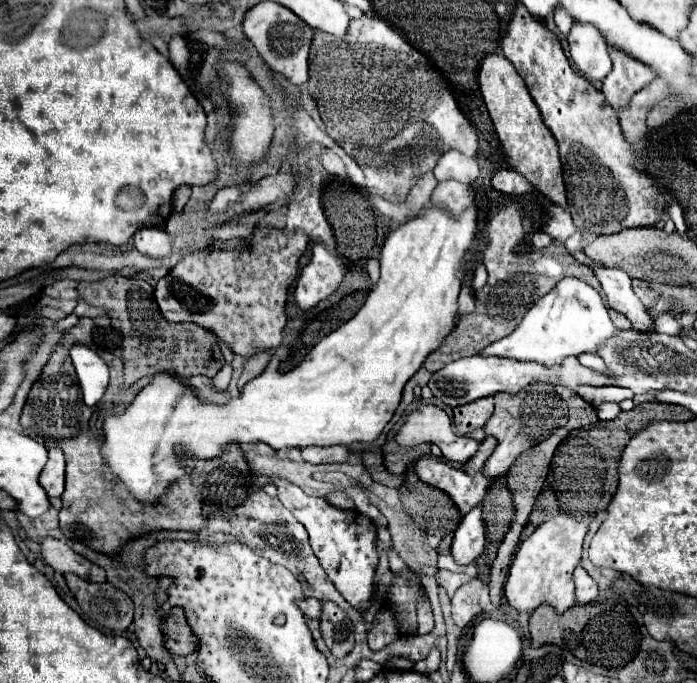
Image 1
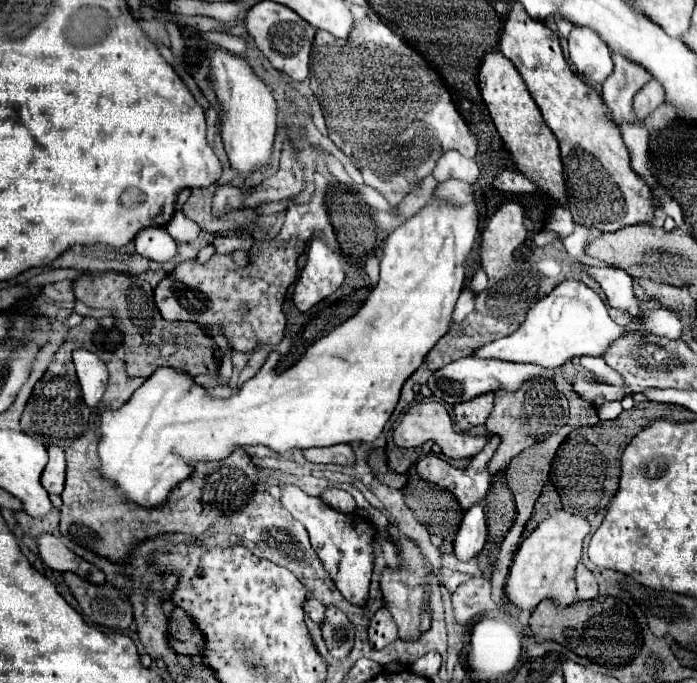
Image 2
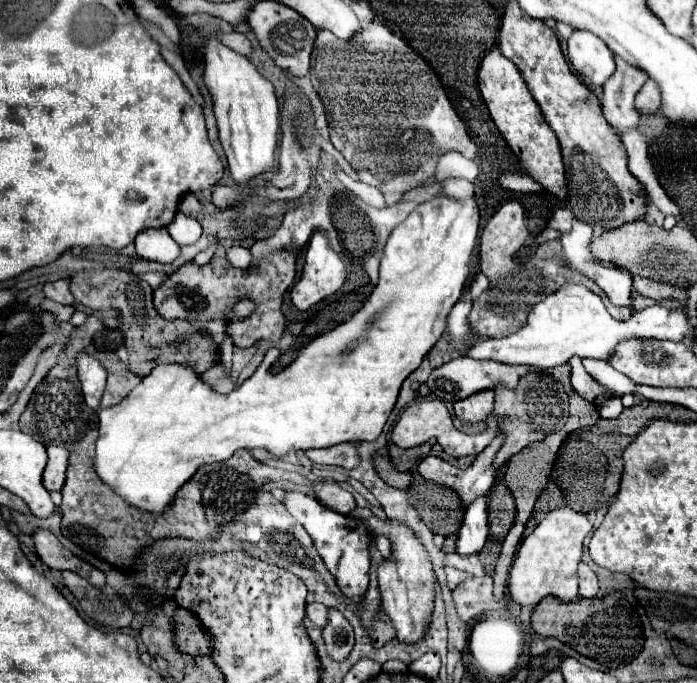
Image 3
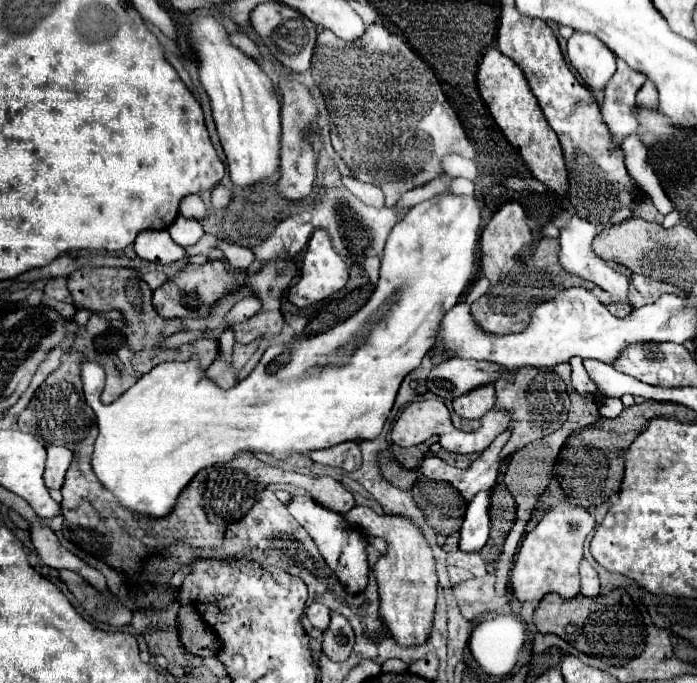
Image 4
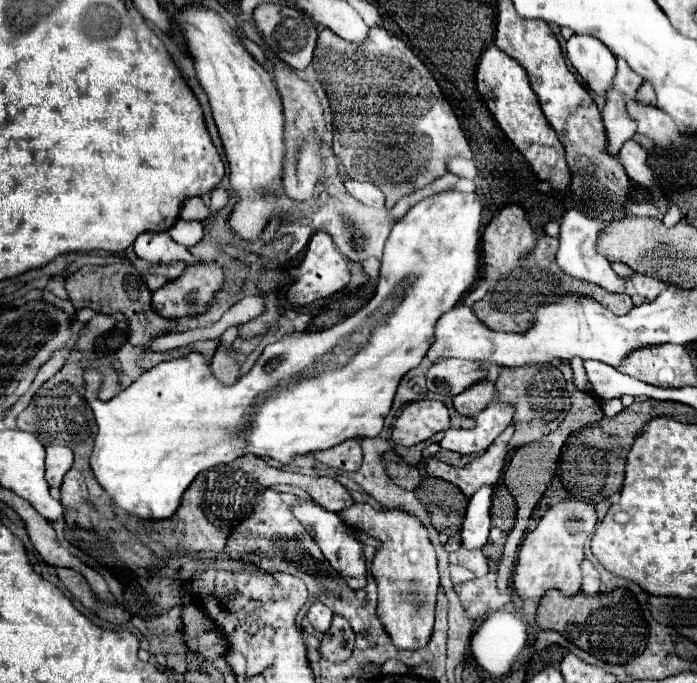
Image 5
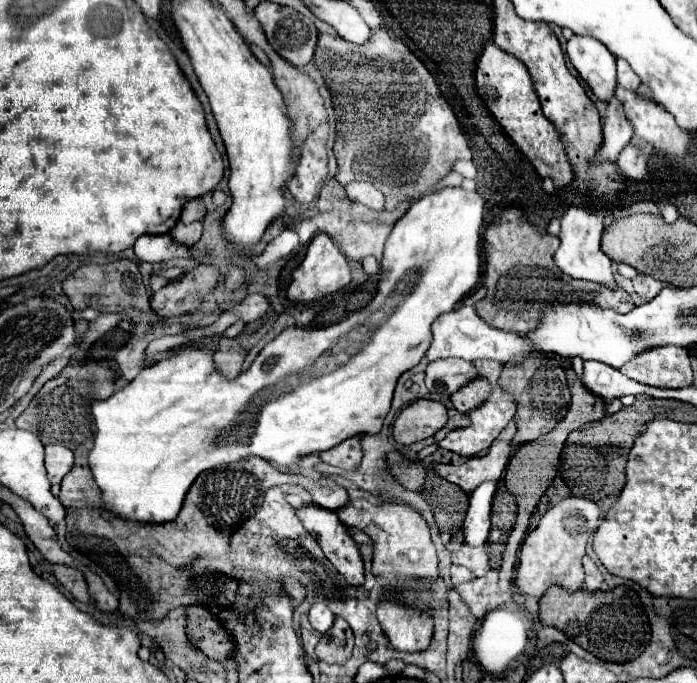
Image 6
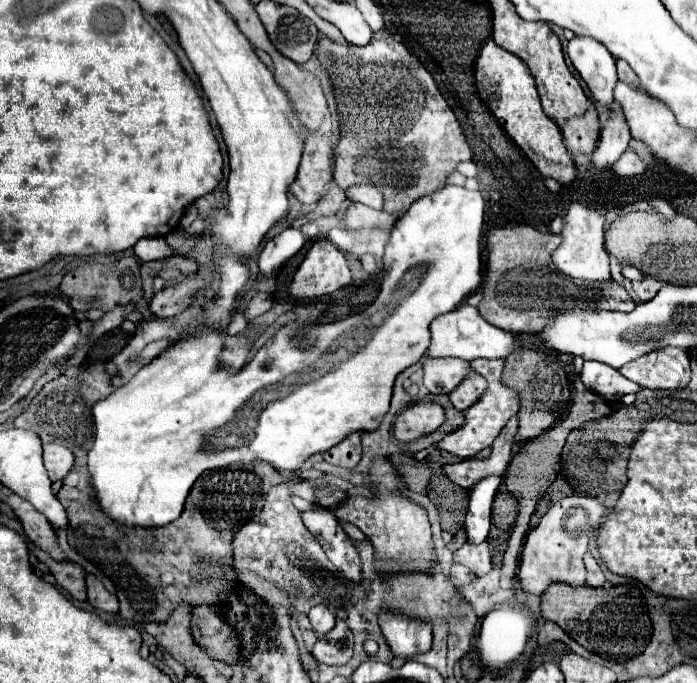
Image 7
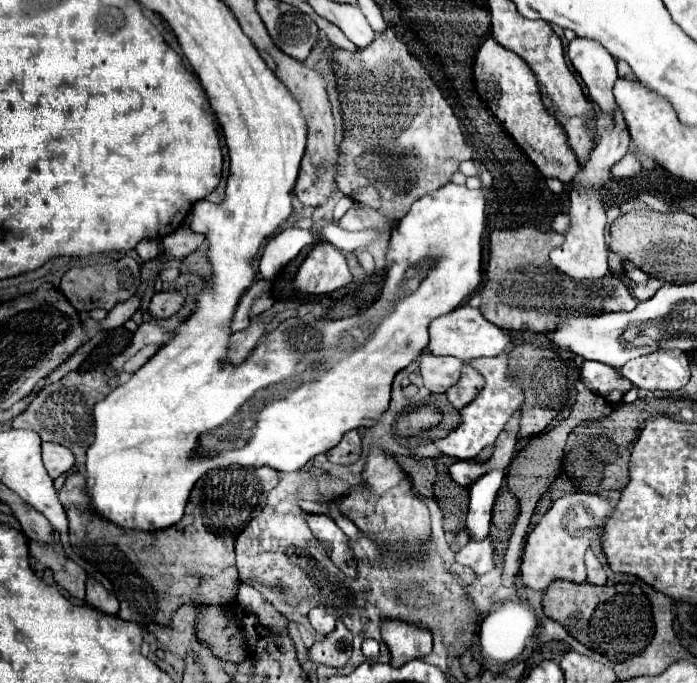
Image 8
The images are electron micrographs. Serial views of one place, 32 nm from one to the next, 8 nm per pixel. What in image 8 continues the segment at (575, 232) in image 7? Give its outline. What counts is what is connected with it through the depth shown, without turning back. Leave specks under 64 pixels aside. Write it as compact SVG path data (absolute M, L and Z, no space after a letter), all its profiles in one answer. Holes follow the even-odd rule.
M616 108L612 126L600 136L588 164L576 174L572 182L572 204L568 212L568 216L572 216L572 224L568 226L568 232L564 232L564 242L550 252L550 260L558 270L572 276L574 280L596 280L610 274L608 250L604 240L606 212L602 202L602 188L610 180L610 168L628 152L628 142L630 134L626 130L626 122L622 118L622 112Z

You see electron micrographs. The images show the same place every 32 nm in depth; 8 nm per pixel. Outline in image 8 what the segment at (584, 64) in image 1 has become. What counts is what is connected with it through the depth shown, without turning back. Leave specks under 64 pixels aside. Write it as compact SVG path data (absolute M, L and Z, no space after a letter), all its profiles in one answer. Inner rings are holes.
M574 38L568 44L568 58L580 78L584 80L592 102L596 102L604 112L614 114L616 100L612 96L616 74L616 60L606 52L606 48L590 38Z

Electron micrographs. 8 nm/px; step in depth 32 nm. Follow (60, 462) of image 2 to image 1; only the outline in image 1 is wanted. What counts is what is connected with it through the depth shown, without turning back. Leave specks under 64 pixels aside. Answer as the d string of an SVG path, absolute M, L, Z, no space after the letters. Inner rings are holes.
M50 448L50 458L38 476L40 486L50 498L62 496L64 492L64 454L60 448Z

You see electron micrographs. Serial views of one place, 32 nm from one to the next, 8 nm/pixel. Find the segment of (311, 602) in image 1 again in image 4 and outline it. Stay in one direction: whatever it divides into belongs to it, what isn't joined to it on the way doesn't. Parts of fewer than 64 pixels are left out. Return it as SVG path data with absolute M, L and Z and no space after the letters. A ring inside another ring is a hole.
M312 602L312 604L306 608L306 616L308 616L308 620L312 622L314 628L318 628L318 630L328 628L328 622L330 622L330 610L328 610L324 604Z

